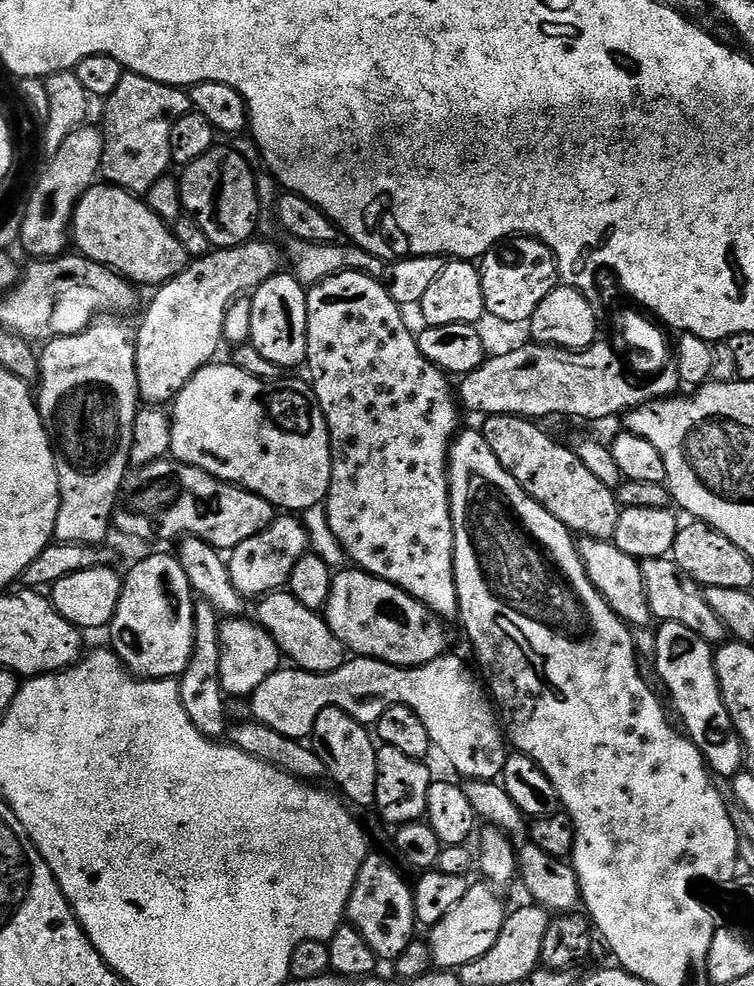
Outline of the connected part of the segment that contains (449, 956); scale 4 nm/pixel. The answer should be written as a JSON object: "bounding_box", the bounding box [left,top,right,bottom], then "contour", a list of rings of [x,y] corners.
{"bounding_box":[426,891,506,970],"contour":[[[469,891],[468,896],[462,898],[462,902],[458,902],[458,906],[454,906],[454,910],[450,910],[450,914],[446,914],[446,918],[431,925],[429,932],[432,933],[426,936],[426,943],[432,950],[433,965],[440,970],[458,970],[462,966],[482,958],[482,954],[486,954],[486,950],[490,950],[490,946],[494,946],[494,942],[498,942],[498,934],[502,934],[505,915],[506,907],[504,908],[503,902],[498,897],[491,896],[488,892]]]}

